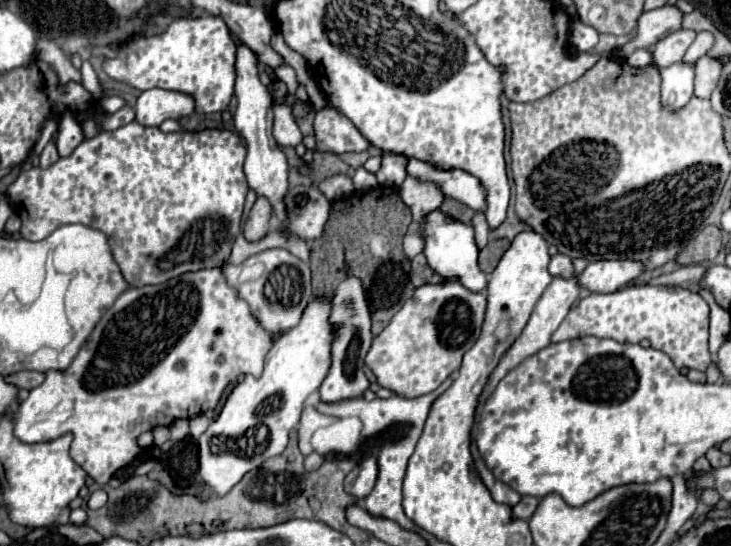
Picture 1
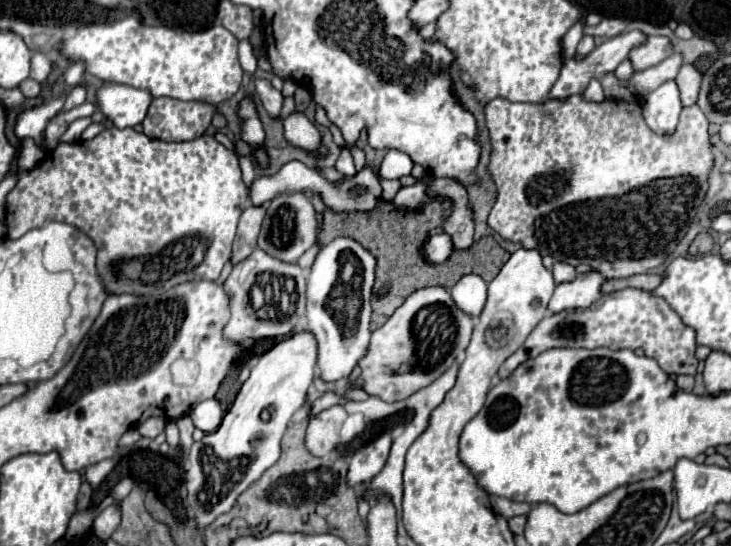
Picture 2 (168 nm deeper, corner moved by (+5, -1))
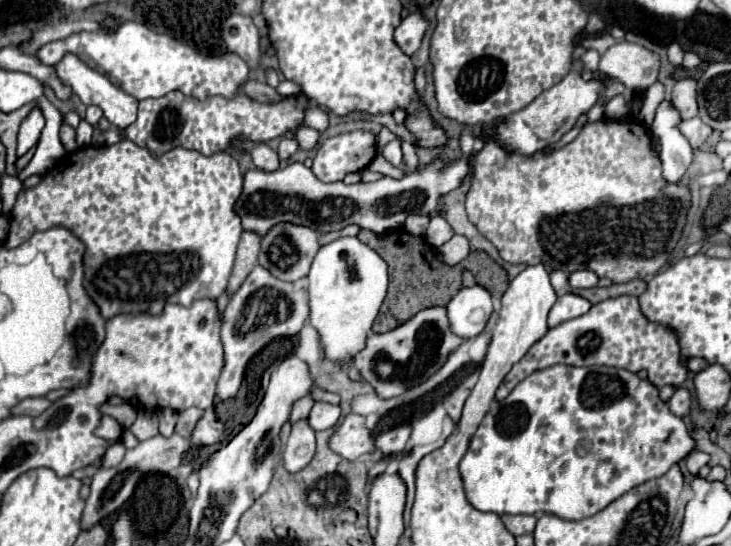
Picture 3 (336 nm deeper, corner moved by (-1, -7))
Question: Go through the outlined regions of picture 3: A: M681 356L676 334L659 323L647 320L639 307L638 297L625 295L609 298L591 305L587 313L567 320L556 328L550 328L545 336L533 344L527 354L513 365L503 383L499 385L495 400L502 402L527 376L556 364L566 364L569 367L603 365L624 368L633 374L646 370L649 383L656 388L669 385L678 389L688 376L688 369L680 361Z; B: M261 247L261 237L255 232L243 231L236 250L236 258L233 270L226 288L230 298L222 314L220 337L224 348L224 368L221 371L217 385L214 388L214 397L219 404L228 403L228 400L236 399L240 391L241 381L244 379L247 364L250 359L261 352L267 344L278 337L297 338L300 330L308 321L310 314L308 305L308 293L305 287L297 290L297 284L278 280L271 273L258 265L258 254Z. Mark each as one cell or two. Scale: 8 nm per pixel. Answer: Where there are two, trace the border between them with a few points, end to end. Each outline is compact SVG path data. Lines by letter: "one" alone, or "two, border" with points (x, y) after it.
A: one
B: two, border (257, 265), (246, 276), (230, 299)

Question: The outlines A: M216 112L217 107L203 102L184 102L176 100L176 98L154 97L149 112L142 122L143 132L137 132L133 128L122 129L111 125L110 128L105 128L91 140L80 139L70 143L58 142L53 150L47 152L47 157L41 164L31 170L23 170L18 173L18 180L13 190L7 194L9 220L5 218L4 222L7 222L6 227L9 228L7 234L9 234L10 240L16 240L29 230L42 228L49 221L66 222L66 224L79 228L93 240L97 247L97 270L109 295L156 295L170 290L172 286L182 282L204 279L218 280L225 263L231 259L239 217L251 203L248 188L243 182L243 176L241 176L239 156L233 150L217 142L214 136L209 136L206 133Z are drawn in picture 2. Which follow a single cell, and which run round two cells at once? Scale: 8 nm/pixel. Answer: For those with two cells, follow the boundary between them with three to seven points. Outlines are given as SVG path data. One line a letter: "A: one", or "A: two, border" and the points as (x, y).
A: two, border (142, 132), (151, 137), (166, 141), (192, 139), (203, 132), (205, 133)

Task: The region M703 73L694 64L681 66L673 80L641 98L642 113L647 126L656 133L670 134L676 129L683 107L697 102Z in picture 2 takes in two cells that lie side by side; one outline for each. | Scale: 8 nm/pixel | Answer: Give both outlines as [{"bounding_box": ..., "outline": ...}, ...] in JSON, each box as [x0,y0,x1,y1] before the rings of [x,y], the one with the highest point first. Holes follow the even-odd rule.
[{"bounding_box":[674,63,703,107],"outline":[[[684,63],[674,80],[679,87],[683,107],[693,106],[697,102],[699,92],[701,91],[703,73],[697,70],[694,64]]]},{"bounding_box":[641,80,683,134],"outline":[[[667,80],[649,95],[641,98],[642,113],[647,126],[656,133],[670,134],[676,129],[683,104],[675,80]]]}]

